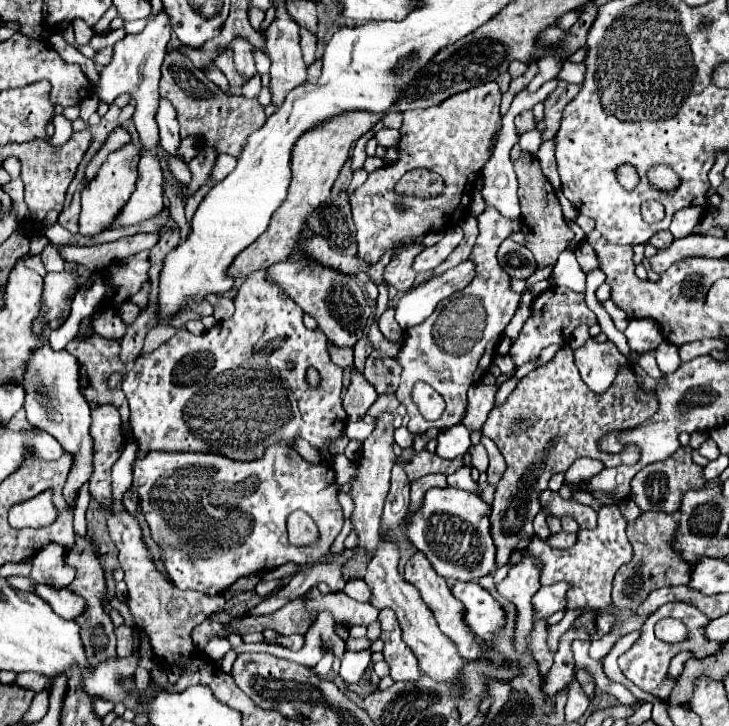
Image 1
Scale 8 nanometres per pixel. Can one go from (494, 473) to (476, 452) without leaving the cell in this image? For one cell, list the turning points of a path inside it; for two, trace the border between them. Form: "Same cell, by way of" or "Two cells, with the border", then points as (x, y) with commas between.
Two cells, with the border (481, 442), (485, 446), (486, 452), (488, 453), (489, 466), (487, 472)

